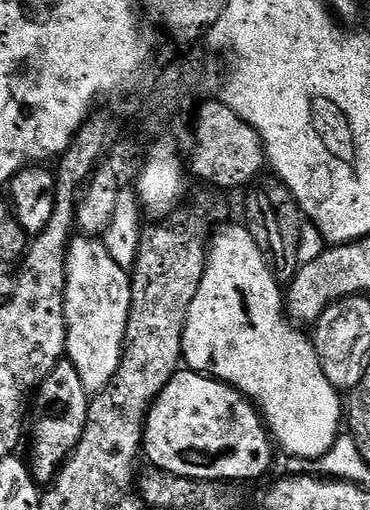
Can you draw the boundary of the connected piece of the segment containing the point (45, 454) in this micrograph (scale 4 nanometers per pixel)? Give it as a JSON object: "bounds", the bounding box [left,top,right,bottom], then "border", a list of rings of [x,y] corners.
{"bounds":[30,360,90,488],"border":[[[62,360],[54,368],[54,372],[50,372],[50,376],[46,376],[46,380],[40,383],[34,398],[34,406],[36,402],[38,409],[48,411],[37,420],[32,434],[34,440],[30,469],[37,486],[47,488],[53,485],[68,457],[78,448],[88,423],[89,401],[90,395],[86,392],[86,388],[82,388],[82,379],[70,361]]]}

